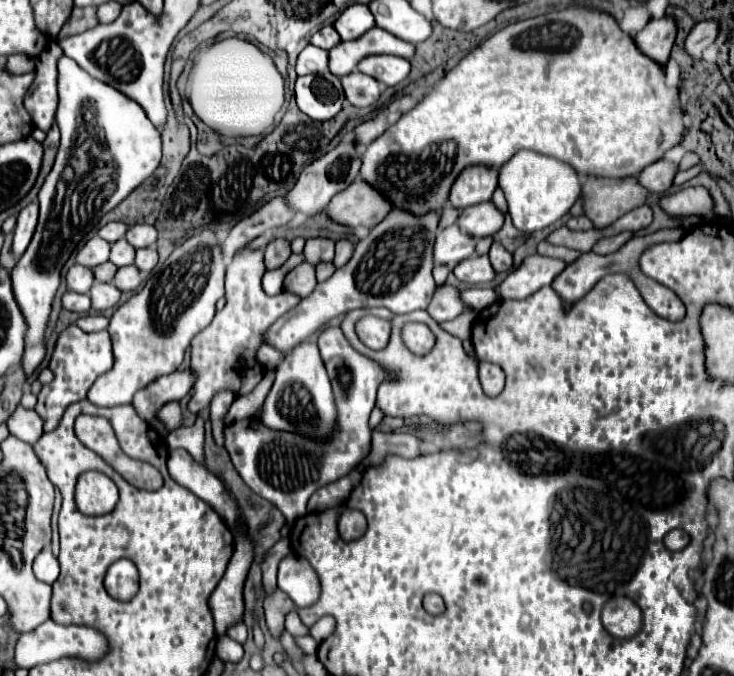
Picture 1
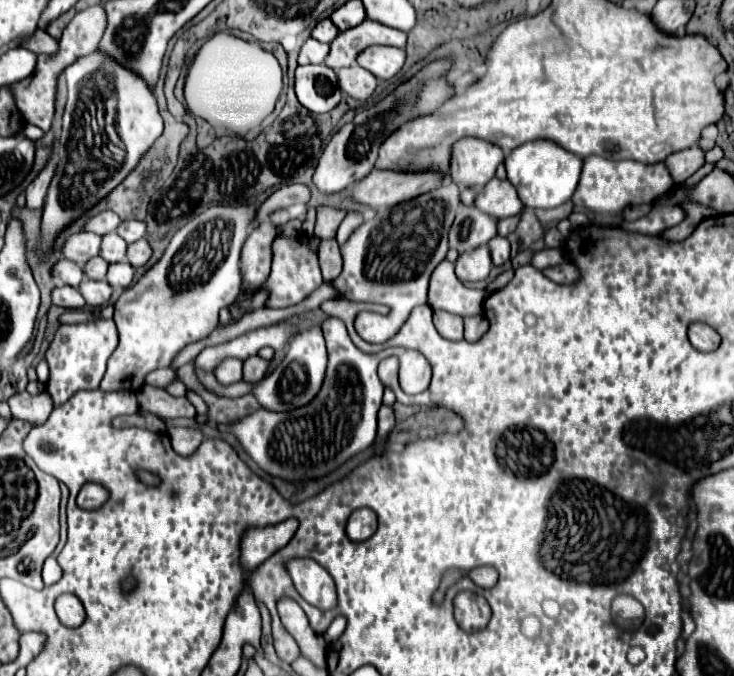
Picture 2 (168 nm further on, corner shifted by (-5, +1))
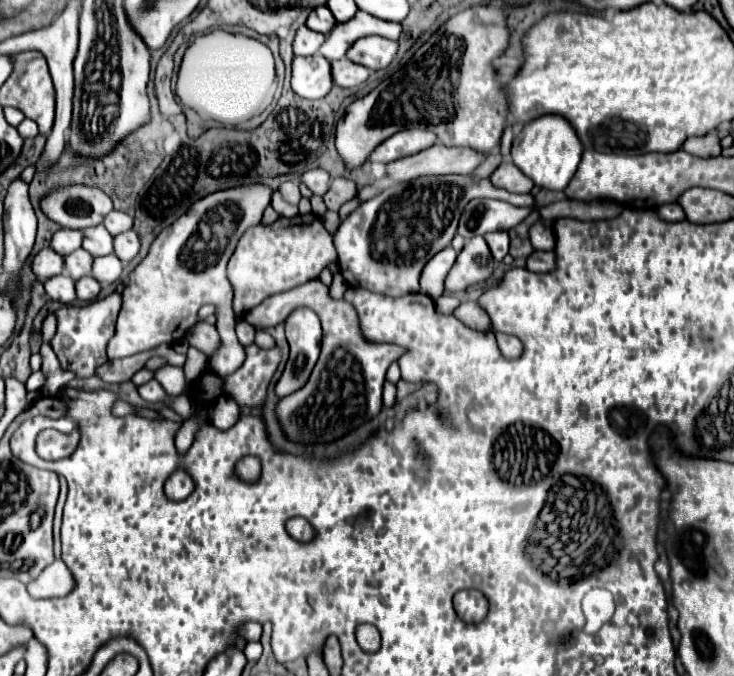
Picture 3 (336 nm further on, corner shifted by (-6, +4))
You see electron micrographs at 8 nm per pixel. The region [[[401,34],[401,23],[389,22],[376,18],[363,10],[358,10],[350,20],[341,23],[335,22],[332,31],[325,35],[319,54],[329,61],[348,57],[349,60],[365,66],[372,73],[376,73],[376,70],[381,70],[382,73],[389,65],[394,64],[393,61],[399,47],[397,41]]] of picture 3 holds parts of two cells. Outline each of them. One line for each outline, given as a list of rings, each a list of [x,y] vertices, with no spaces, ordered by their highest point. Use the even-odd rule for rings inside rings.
[[[358,10],[350,20],[335,22],[332,31],[325,35],[319,54],[329,61],[341,60],[346,57],[350,46],[364,36],[378,35],[398,41],[401,34],[401,23],[389,22]]]
[[[378,35],[364,36],[350,46],[346,57],[365,66],[372,73],[376,73],[376,70],[381,70],[382,73],[389,65],[394,64],[398,47],[398,42],[389,38]]]

